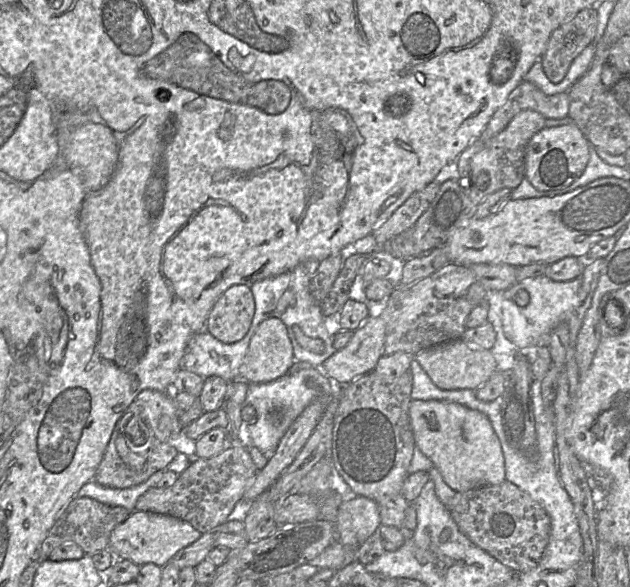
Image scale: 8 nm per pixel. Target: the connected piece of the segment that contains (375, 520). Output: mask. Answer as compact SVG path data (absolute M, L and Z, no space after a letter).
M345 496L336 516L337 541L358 548L382 525L378 504L367 497Z

